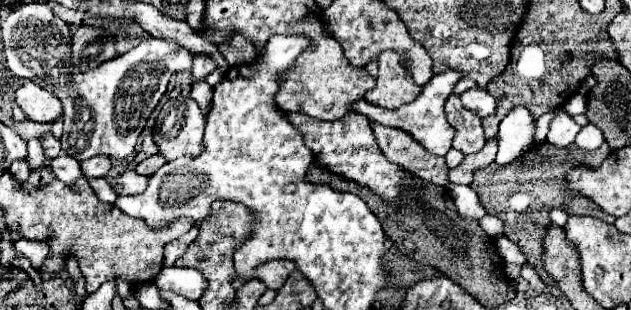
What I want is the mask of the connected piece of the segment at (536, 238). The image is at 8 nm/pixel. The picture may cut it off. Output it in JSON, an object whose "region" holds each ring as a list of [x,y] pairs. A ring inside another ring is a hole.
{"region":[[[543,141],[543,143],[537,143],[535,147],[531,147],[531,151],[527,151],[527,155],[519,157],[515,163],[509,163],[509,165],[491,163],[483,169],[477,169],[471,187],[479,193],[479,199],[481,199],[483,207],[487,209],[487,213],[495,215],[503,221],[505,237],[511,239],[513,243],[517,243],[521,247],[527,263],[533,265],[539,275],[543,275],[545,271],[543,271],[543,261],[541,261],[539,253],[543,253],[543,239],[545,239],[545,233],[549,227],[549,215],[547,215],[549,209],[559,208],[568,215],[591,216],[605,221],[605,223],[615,221],[613,215],[607,215],[605,211],[601,211],[591,199],[583,199],[582,196],[575,195],[573,199],[572,195],[565,193],[565,171],[571,165],[585,163],[589,167],[599,167],[609,153],[611,153],[611,149],[607,143],[603,143],[595,151],[585,151],[577,145],[555,147],[549,141]]]}

